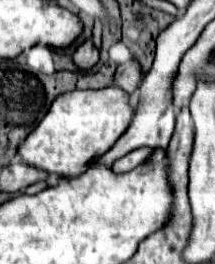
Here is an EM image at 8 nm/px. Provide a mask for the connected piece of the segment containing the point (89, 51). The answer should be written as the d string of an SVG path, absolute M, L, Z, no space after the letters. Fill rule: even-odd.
M87 39L87 41L83 41L83 43L75 49L73 61L75 61L75 65L77 65L79 69L87 71L87 69L91 69L91 67L99 61L99 49Z

